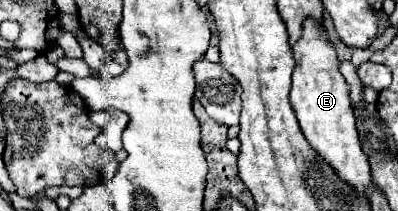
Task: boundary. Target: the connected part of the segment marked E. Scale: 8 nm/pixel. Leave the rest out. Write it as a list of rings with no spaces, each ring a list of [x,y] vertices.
[[[305,21],[303,23],[303,37],[297,41],[297,53],[295,53],[295,61],[297,61],[297,69],[293,73],[293,89],[291,89],[291,103],[297,115],[297,121],[303,129],[305,139],[311,143],[311,147],[323,157],[325,163],[329,163],[329,167],[333,167],[333,171],[337,171],[337,177],[345,183],[351,183],[351,187],[357,193],[367,193],[369,185],[371,185],[371,167],[369,167],[369,157],[363,153],[361,149],[361,141],[359,141],[359,133],[357,133],[357,125],[355,125],[355,115],[353,115],[353,107],[349,101],[349,85],[345,83],[343,75],[339,73],[339,61],[335,55],[333,45],[329,43],[325,29],[319,27],[315,21]]]

